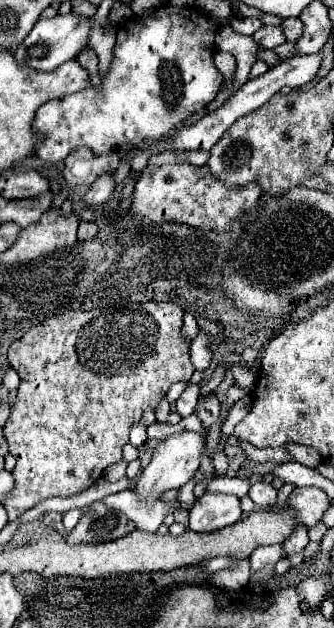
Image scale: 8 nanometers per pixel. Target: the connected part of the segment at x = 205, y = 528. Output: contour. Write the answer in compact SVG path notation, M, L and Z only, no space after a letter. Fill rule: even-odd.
M206 492L190 508L188 528L194 532L214 532L242 518L240 498L232 494Z

